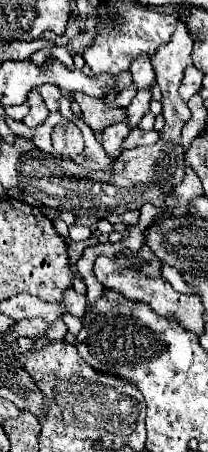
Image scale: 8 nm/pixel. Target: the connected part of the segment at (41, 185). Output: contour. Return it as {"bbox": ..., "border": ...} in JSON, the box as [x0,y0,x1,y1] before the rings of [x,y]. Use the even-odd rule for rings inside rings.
{"bbox":[18,24,192,218],"border":[[[178,24],[170,44],[164,44],[156,56],[152,56],[152,66],[156,72],[156,82],[162,92],[162,116],[166,118],[164,128],[160,130],[160,140],[154,146],[142,146],[124,150],[118,156],[116,172],[92,172],[86,170],[72,160],[64,160],[58,156],[50,156],[42,150],[22,152],[18,158],[18,174],[20,174],[20,188],[22,192],[30,194],[44,206],[52,206],[58,210],[68,210],[74,216],[98,216],[106,218],[108,214],[124,214],[128,210],[140,210],[142,204],[150,202],[152,198],[162,198],[168,190],[178,186],[184,178],[184,148],[180,140],[180,132],[184,124],[190,120],[190,110],[186,102],[180,98],[178,88],[182,84],[184,68],[190,64],[192,54],[192,40],[186,32],[184,24]],[[150,186],[150,188],[144,188]]]}

